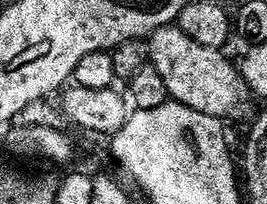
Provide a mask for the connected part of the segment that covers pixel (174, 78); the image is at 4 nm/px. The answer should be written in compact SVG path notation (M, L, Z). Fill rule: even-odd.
M176 27L158 29L148 38L149 60L159 71L163 83L167 83L170 98L181 105L191 107L191 111L203 111L203 115L211 115L228 119L247 97L247 86L242 80L240 68L229 62L220 49L203 47L203 43L195 43L183 31Z

